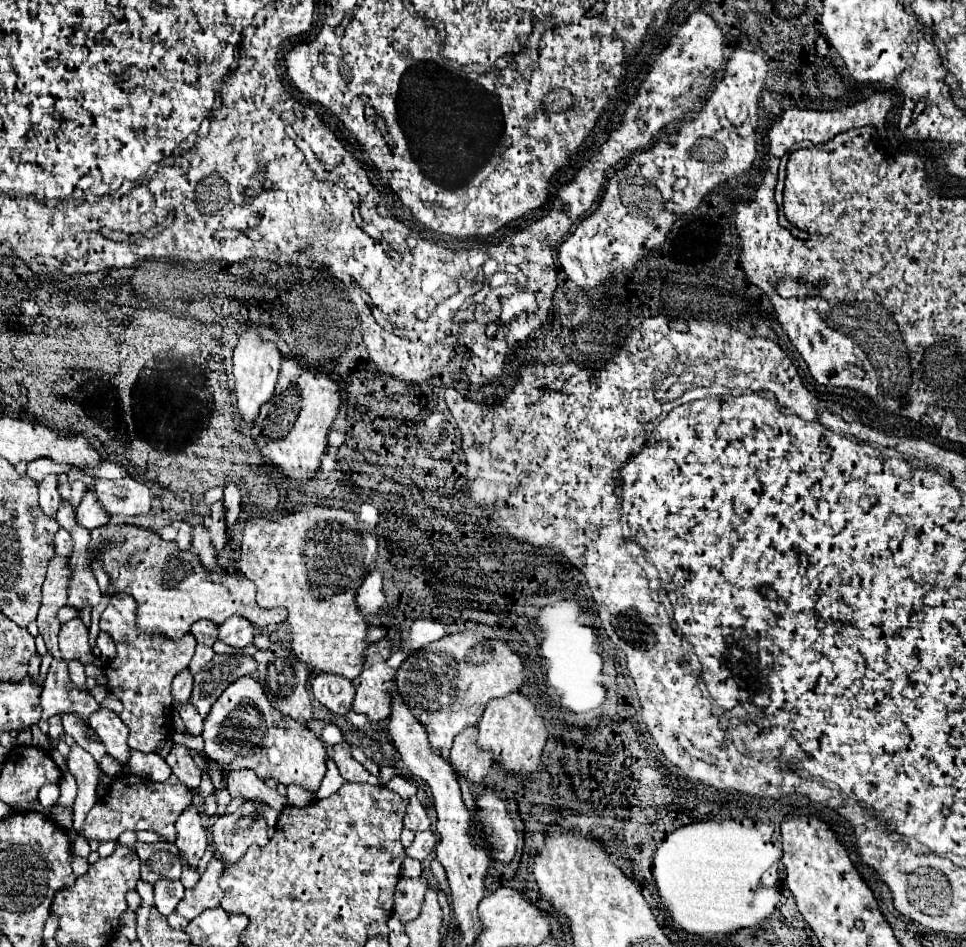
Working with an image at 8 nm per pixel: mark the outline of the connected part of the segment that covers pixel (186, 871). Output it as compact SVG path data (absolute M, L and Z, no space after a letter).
M181 853L181 865L183 865L183 871L181 871L181 883L189 889L189 887L193 887L197 881L199 881L199 871L197 869L189 869L189 865L185 865L185 857L183 857L183 853Z

